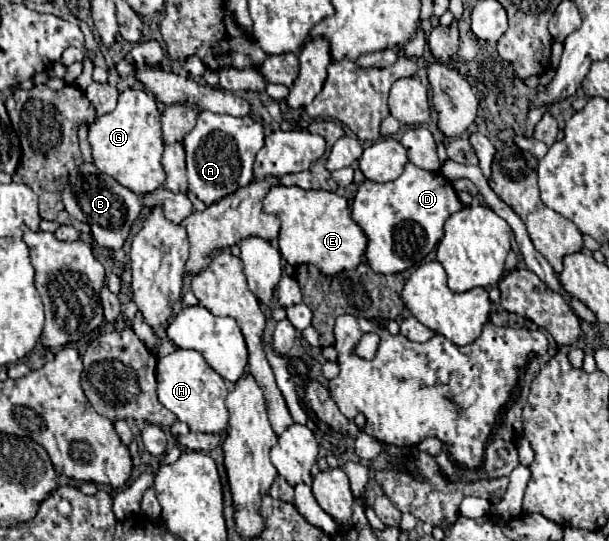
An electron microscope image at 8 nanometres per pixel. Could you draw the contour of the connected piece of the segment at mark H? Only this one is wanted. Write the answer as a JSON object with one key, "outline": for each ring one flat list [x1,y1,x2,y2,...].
{"outline":[[176,348,174,352,160,356,156,364,156,380,162,406,166,406,180,422,186,422,192,432,220,434,228,426,228,410,224,406,228,384,196,350]]}

